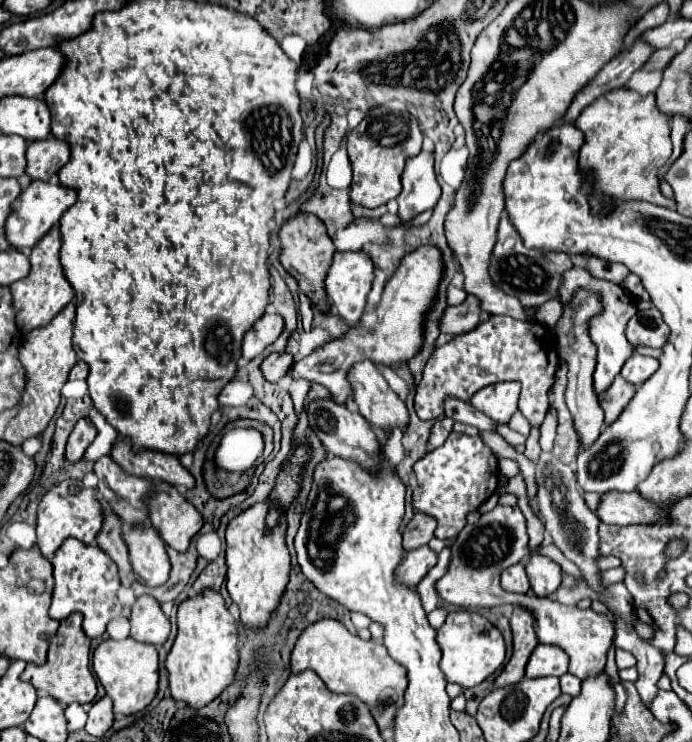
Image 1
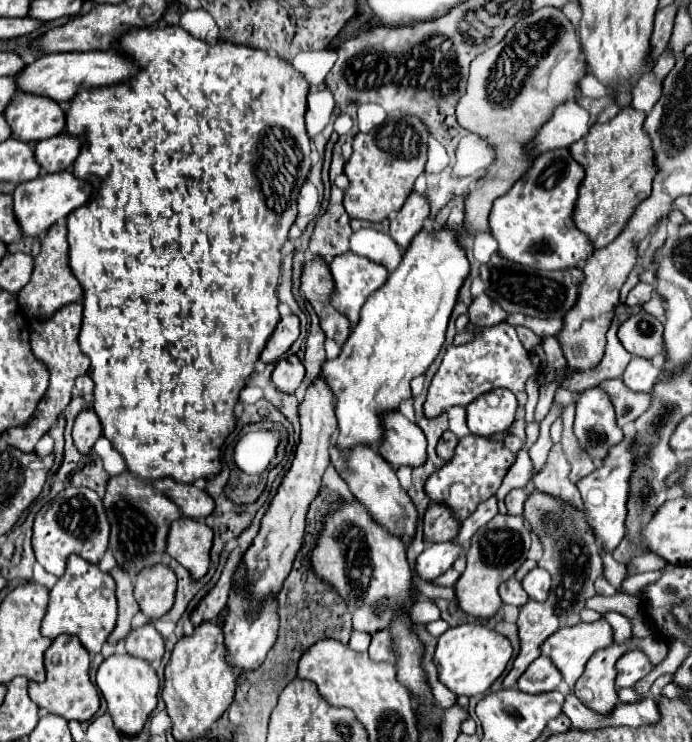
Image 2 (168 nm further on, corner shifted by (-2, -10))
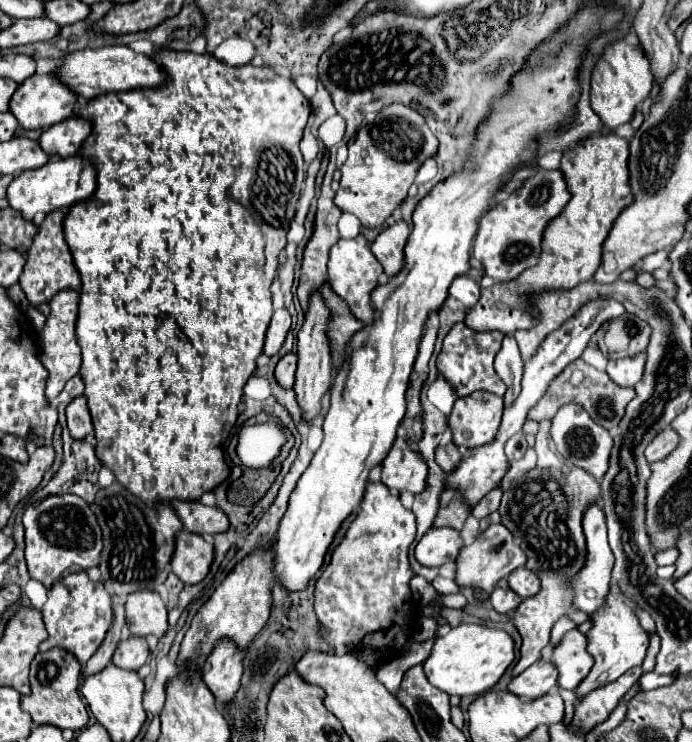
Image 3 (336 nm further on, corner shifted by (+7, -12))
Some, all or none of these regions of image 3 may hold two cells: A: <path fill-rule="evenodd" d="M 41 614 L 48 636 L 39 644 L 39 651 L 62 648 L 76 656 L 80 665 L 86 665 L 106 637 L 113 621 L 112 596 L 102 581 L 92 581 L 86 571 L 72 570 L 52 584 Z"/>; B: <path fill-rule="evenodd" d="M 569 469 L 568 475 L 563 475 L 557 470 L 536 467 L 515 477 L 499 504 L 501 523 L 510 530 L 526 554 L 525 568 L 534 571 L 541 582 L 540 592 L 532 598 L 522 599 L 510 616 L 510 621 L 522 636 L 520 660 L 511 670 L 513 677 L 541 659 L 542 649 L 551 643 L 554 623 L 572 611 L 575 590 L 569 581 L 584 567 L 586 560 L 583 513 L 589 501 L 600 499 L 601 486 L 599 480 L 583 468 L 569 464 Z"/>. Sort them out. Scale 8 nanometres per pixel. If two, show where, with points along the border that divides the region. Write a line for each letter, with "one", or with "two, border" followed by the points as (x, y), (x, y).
A: one
B: one

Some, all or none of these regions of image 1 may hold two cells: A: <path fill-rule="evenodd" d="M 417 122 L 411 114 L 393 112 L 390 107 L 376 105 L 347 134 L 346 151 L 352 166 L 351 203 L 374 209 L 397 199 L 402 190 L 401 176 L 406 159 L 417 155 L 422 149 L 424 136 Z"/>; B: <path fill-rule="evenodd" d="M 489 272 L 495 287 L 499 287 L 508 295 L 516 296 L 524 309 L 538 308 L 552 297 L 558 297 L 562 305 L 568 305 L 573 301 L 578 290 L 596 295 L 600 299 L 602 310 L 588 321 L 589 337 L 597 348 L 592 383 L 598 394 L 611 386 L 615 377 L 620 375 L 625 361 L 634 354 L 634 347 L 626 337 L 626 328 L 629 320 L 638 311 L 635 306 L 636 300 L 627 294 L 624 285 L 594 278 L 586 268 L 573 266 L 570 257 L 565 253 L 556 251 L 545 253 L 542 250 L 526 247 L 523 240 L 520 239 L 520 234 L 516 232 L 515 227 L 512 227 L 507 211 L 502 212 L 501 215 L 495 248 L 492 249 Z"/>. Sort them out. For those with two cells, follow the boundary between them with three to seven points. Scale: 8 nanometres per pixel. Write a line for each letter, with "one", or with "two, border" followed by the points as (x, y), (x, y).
A: one
B: two, border (572, 267), (569, 267), (561, 275), (561, 283), (557, 288), (558, 296)

